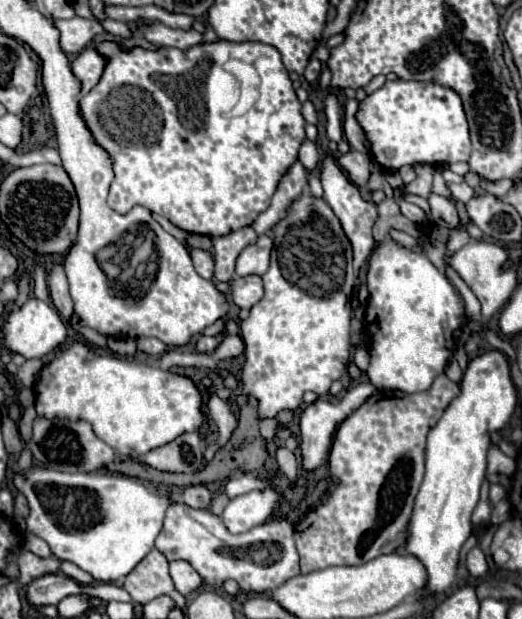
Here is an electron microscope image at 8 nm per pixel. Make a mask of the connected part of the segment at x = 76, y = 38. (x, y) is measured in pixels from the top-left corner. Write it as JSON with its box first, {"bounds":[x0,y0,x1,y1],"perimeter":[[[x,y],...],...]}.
{"bounds":[52,16,104,54],"perimeter":[[[74,16],[70,20],[52,20],[60,32],[60,48],[66,54],[78,54],[96,34],[102,34],[104,28],[96,20],[86,20]]]}

